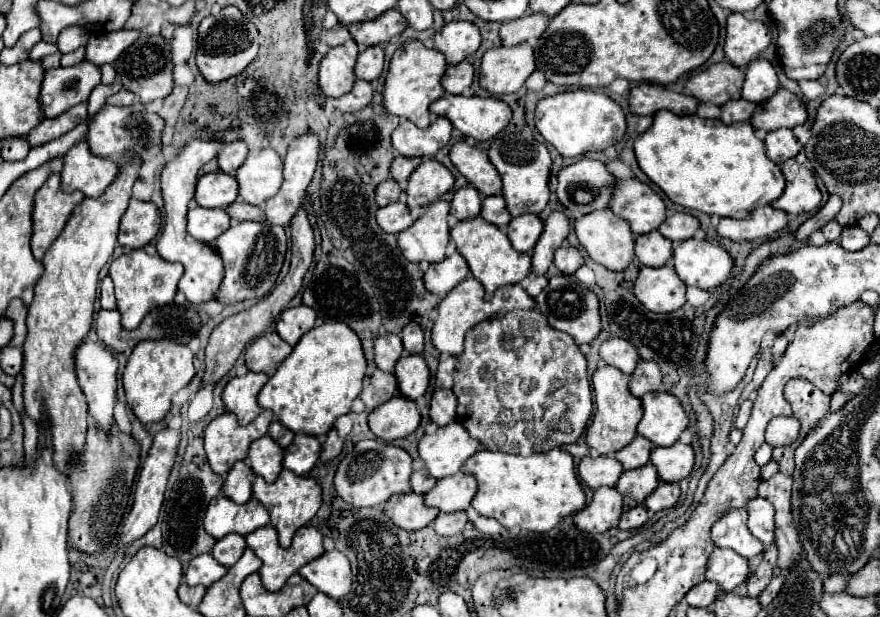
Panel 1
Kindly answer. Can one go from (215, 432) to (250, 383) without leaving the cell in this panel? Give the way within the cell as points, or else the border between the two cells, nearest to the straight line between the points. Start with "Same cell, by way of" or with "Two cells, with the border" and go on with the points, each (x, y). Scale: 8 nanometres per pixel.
Two cells, with the border (226, 411), (233, 413), (238, 418), (241, 426), (247, 427), (251, 422), (255, 421), (255, 418), (259, 416), (262, 409)

